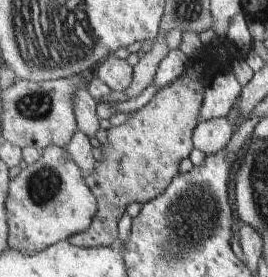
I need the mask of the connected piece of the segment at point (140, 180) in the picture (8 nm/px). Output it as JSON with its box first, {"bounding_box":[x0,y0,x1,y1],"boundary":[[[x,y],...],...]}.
{"bounding_box":[70,43,238,248],"boundary":[[[211,43],[202,47],[193,60],[203,60],[195,64],[188,63],[200,73],[200,78],[191,78],[186,72],[170,85],[158,88],[150,101],[133,112],[126,123],[111,127],[102,139],[102,157],[98,159],[94,173],[86,177],[99,201],[99,211],[88,231],[72,235],[70,243],[81,248],[114,246],[119,239],[119,221],[126,214],[126,207],[134,201],[147,204],[162,195],[180,171],[180,161],[190,157],[194,149],[194,129],[199,125],[203,101],[207,91],[207,82],[213,72],[226,70],[238,57],[236,50],[225,45]]]}

